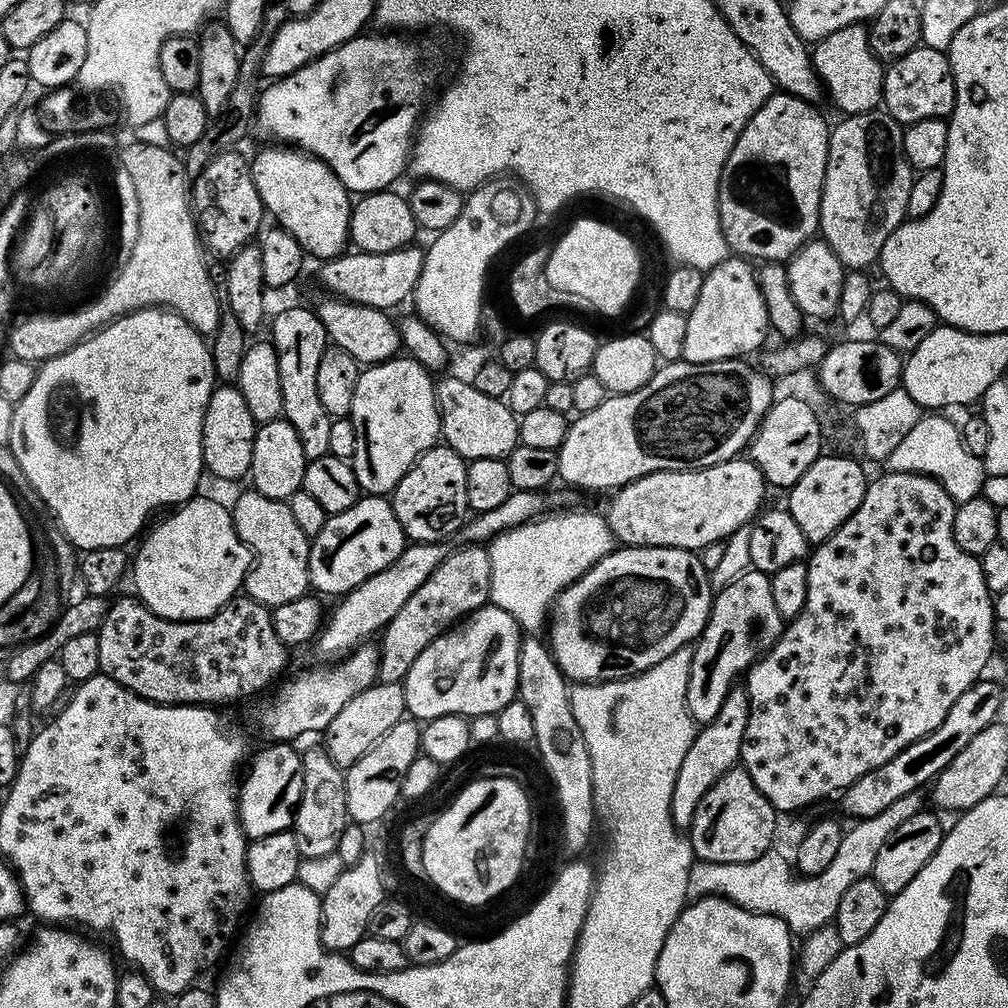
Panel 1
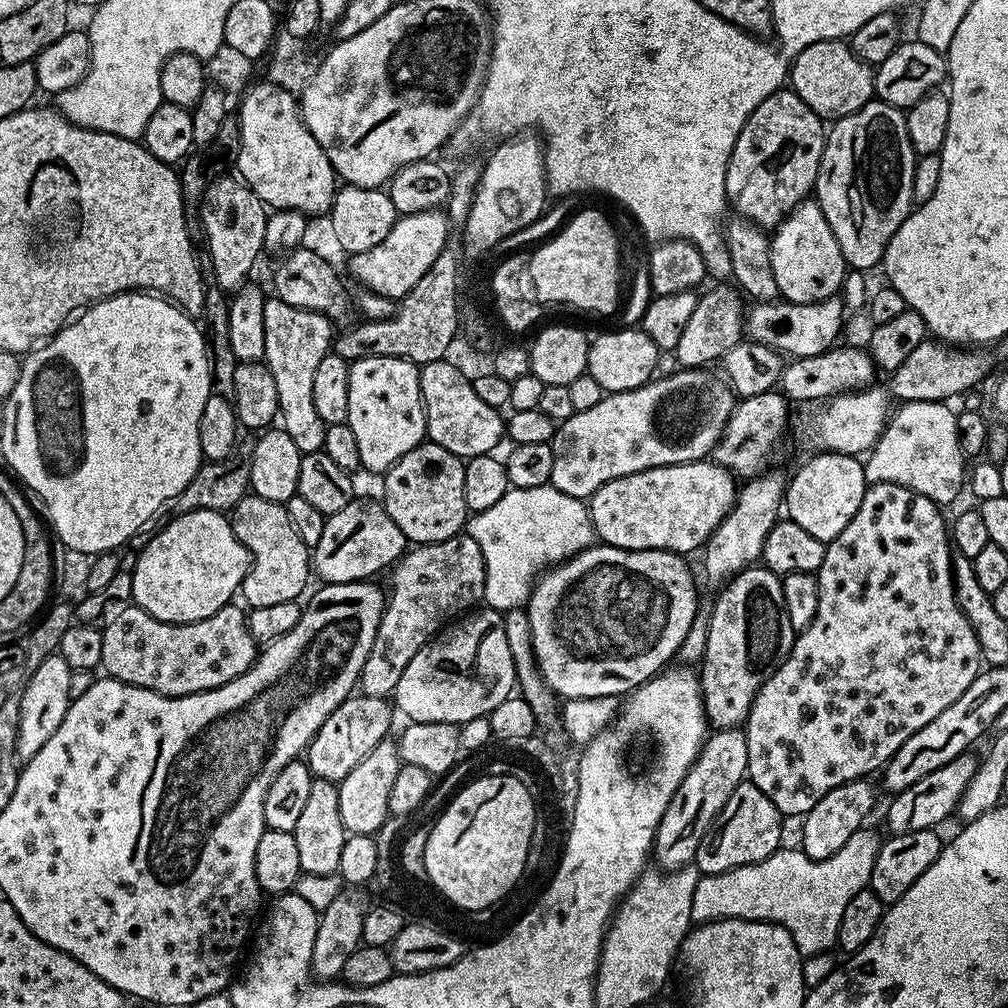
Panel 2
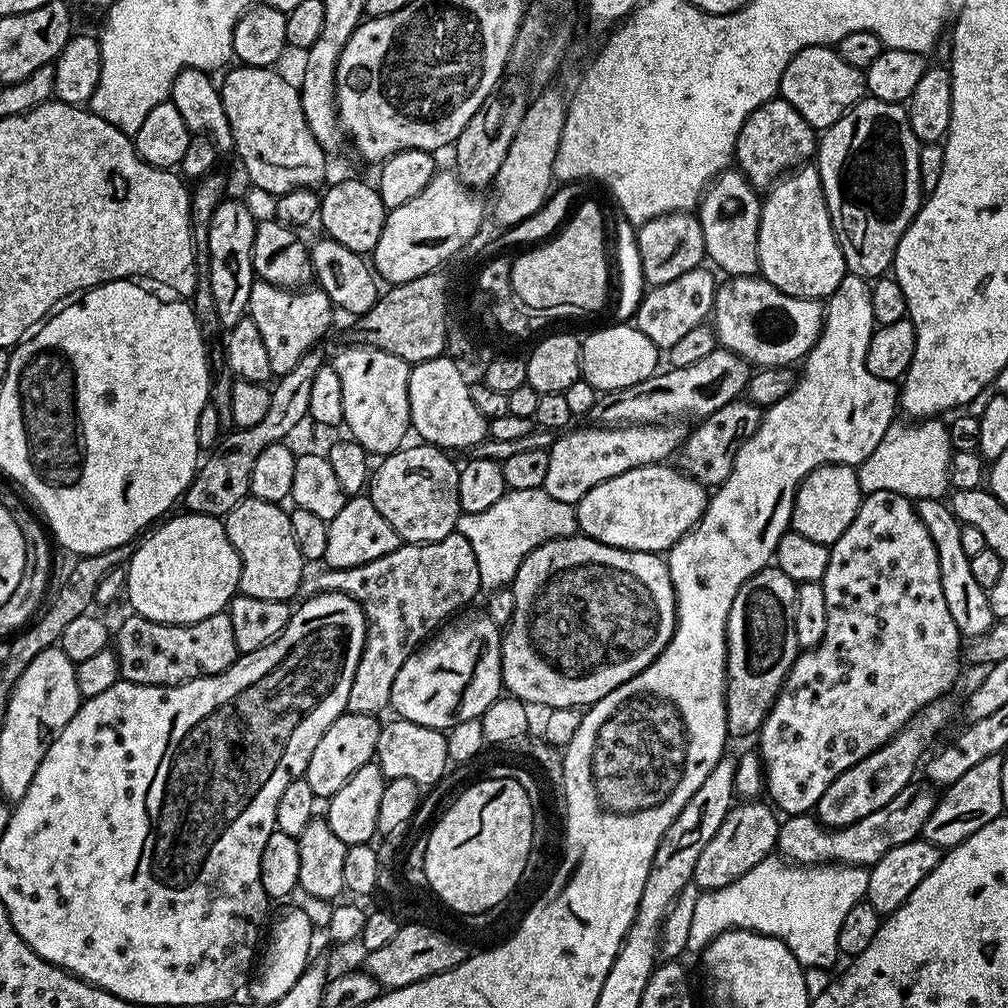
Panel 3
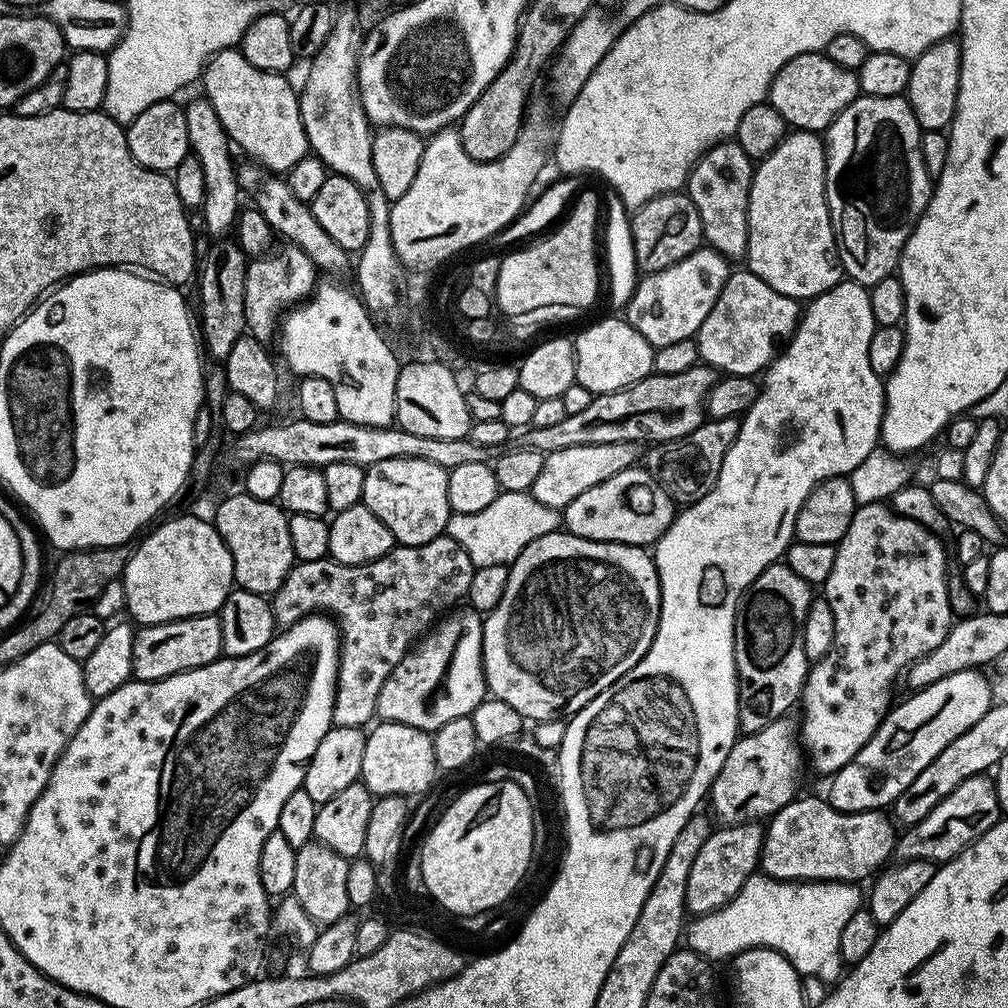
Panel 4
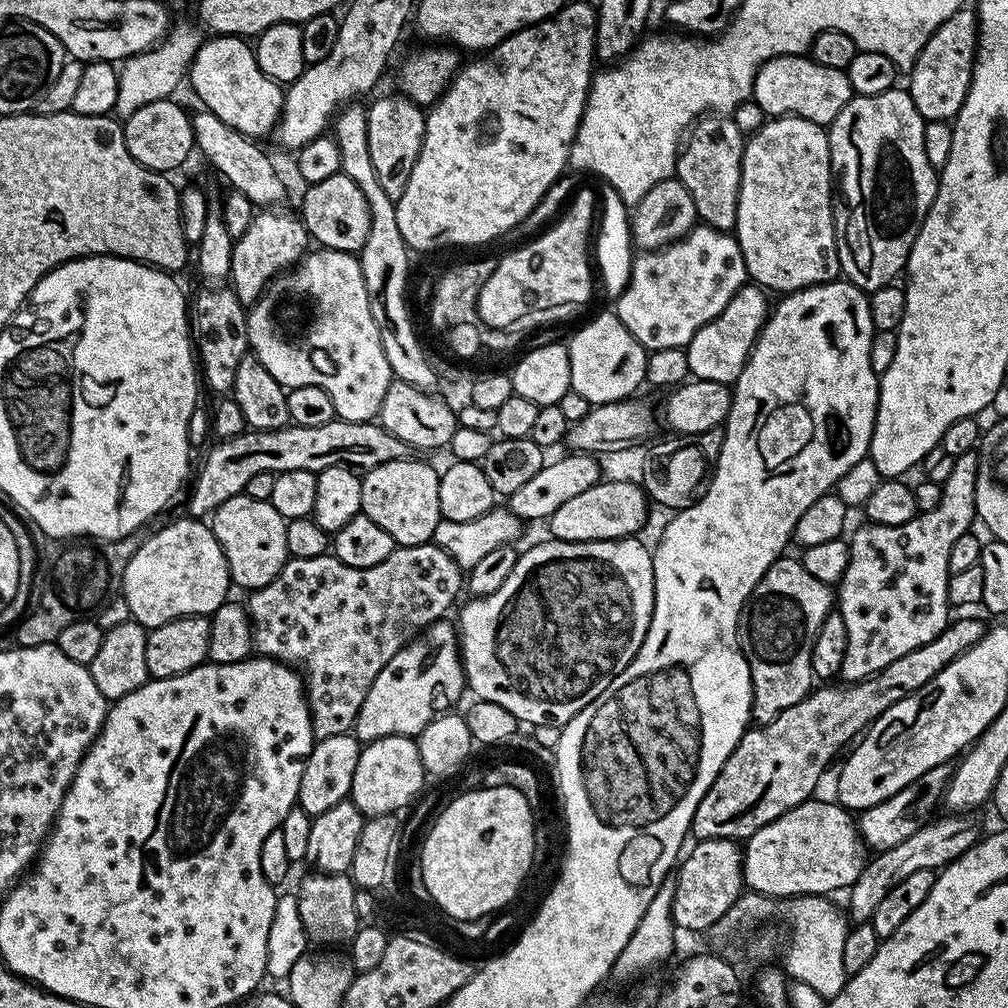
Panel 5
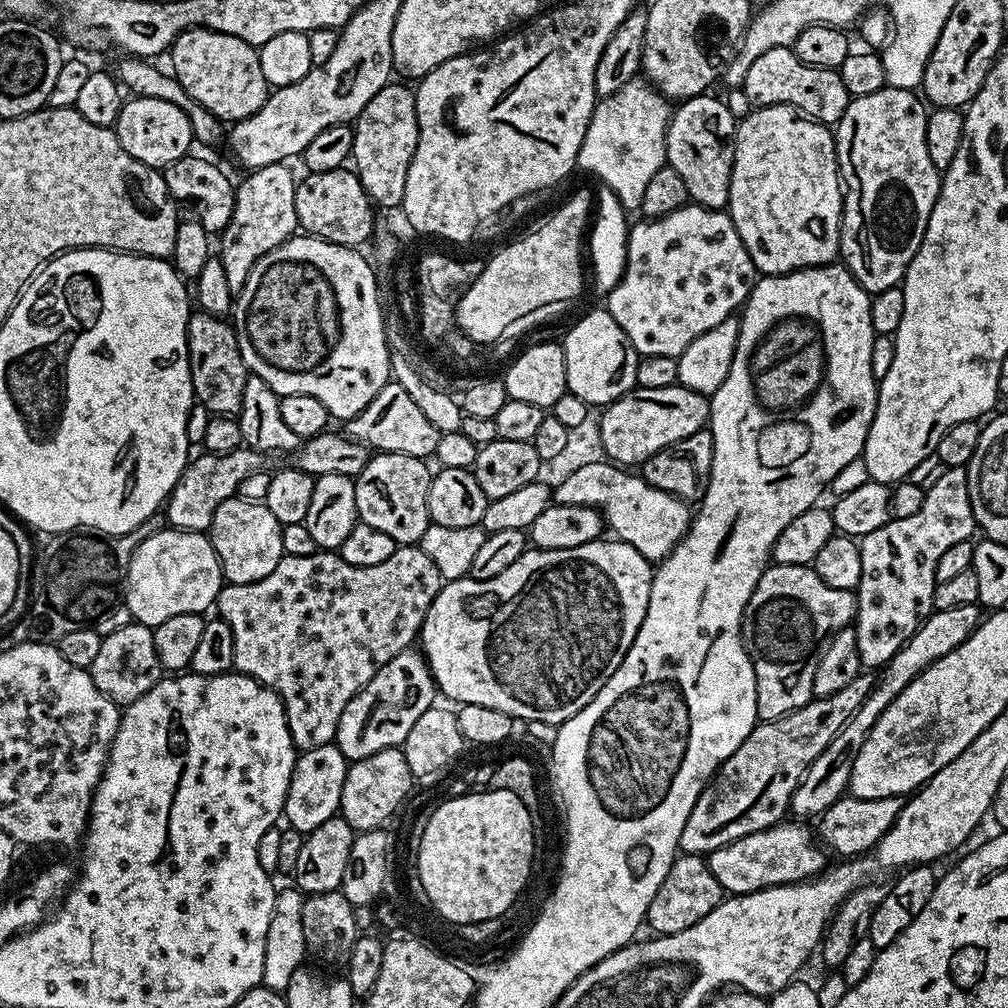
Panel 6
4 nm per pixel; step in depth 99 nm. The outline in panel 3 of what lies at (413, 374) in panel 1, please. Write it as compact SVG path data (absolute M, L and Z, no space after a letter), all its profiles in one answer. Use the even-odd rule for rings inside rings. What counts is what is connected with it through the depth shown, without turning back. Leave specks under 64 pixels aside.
M351 346L344 348L330 360L334 370L338 370L338 378L342 378L342 402L344 403L344 424L349 428L351 439L364 447L373 457L383 458L391 452L397 452L410 436L410 398L408 397L408 373L410 365L402 358L382 350Z

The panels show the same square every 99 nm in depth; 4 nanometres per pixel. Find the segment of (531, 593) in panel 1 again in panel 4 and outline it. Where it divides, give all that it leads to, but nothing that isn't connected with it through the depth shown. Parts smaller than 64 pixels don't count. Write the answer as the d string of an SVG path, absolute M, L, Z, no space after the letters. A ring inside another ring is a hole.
M501 492L486 506L486 510L478 510L478 514L453 514L448 517L447 535L452 536L466 554L470 554L470 562L476 568L482 566L498 566L499 564L512 565L519 558L522 550L534 542L542 534L550 534L561 527L562 516L559 511L550 506L542 506L540 502L532 497L531 492Z

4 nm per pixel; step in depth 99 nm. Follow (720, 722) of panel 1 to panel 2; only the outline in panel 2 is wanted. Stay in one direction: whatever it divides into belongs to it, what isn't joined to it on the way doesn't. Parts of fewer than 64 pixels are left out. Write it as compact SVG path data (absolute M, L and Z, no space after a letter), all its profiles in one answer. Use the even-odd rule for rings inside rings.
M721 728L705 740L686 778L678 786L666 814L662 814L654 841L654 860L664 872L676 872L689 867L696 859L696 851L714 818L726 806L726 798L734 794L738 785L745 783L748 775L746 734L740 728Z

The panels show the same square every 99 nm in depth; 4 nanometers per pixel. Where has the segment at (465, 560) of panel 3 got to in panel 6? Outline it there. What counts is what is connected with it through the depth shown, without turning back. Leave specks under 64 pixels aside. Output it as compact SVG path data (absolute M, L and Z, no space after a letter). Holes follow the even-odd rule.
M397 546L394 554L386 558L386 562L378 562L378 566L350 566L335 551L317 550L309 556L284 556L258 582L246 582L245 584L225 583L220 592L216 595L215 607L220 608L218 612L219 619L224 620L230 626L230 634L234 638L234 662L232 668L242 673L244 676L254 678L265 688L274 690L279 694L281 702L284 704L284 713L288 719L288 729L292 735L292 745L300 752L309 752L318 746L326 746L333 743L338 730L338 718L342 718L342 710L362 689L368 685L370 678L390 662L399 652L409 651L413 647L414 641L419 637L420 628L424 625L426 614L434 602L434 598L440 593L442 581L438 566L434 566L430 554L426 554L419 546Z

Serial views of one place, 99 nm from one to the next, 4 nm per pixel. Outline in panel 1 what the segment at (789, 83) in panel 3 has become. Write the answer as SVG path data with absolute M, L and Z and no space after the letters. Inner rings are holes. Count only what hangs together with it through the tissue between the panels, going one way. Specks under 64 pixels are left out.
M863 23L846 25L828 37L815 41L811 54L812 65L816 68L816 75L820 77L823 91L826 96L829 96L841 108L841 113L857 116L863 112L877 111L881 107L884 99L884 73L886 68L881 60L870 50L868 29Z

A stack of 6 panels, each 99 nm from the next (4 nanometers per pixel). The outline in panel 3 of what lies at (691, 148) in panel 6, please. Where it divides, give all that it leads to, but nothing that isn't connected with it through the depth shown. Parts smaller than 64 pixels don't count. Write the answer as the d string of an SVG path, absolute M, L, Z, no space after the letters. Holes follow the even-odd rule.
M725 170L704 190L698 205L698 215L702 226L705 257L725 277L755 276L759 273L758 226L762 196L744 173L739 170Z

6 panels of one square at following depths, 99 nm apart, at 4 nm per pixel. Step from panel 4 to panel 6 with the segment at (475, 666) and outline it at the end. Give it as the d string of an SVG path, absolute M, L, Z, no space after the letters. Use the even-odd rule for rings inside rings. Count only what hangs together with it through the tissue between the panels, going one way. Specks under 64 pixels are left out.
M416 650L399 652L394 658L390 658L390 662L386 662L386 666L382 666L382 670L378 670L378 674L374 674L374 678L370 678L368 685L358 695L350 698L346 710L342 710L342 718L338 718L334 743L349 762L370 758L370 754L378 754L378 750L399 748L403 745L406 734L410 734L414 722L418 722L418 718L422 718L422 714L433 707L435 700L432 699L437 699L437 696L436 682L423 655Z

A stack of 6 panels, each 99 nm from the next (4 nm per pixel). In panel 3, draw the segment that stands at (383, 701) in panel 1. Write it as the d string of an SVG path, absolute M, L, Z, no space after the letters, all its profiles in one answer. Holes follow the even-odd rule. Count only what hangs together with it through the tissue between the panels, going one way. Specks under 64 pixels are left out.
M345 711L324 731L318 746L314 746L314 754L310 754L310 762L303 775L316 797L332 797L335 792L342 790L342 786L346 786L353 774L362 770L362 766L373 763L382 727L381 721L378 721L376 716L370 714Z

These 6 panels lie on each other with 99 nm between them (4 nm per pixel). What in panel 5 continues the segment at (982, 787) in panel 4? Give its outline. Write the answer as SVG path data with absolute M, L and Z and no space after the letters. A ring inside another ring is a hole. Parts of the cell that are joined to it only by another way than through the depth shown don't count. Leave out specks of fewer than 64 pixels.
M947 814L948 816L936 821L930 820L922 824L918 830L906 838L904 842L873 855L865 864L862 872L848 890L850 906L847 905L849 919L853 923L871 921L874 908L886 898L890 890L902 882L909 874L917 870L939 870L952 860L956 860L966 849L972 847L973 836L966 833L972 826L966 814Z

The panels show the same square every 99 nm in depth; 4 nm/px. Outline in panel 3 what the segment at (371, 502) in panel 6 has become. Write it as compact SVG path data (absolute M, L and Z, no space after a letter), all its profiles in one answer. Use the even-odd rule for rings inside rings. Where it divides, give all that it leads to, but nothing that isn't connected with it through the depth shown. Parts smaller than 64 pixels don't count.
M416 442L413 448L401 446L397 452L391 452L383 457L380 464L375 465L370 476L370 483L366 489L371 496L374 506L378 506L378 514L394 526L394 530L400 535L401 541L409 544L437 544L442 538L456 531L456 522L460 519L460 503L458 502L458 478L460 468L451 460L449 453L435 444Z

